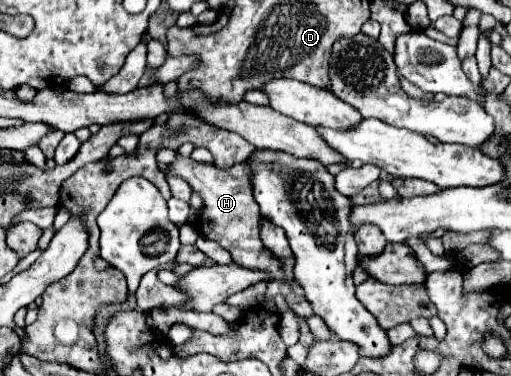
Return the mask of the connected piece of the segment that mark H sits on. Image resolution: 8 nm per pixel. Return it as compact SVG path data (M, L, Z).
M177 154L177 160L169 166L169 172L181 176L195 192L203 198L201 220L197 224L197 232L205 238L211 238L225 248L233 262L245 268L263 268L267 272L275 272L275 280L283 280L281 264L271 256L271 252L259 240L259 204L253 198L251 170L249 164L235 164L225 170L217 170L211 164L197 164L191 158L183 158Z

